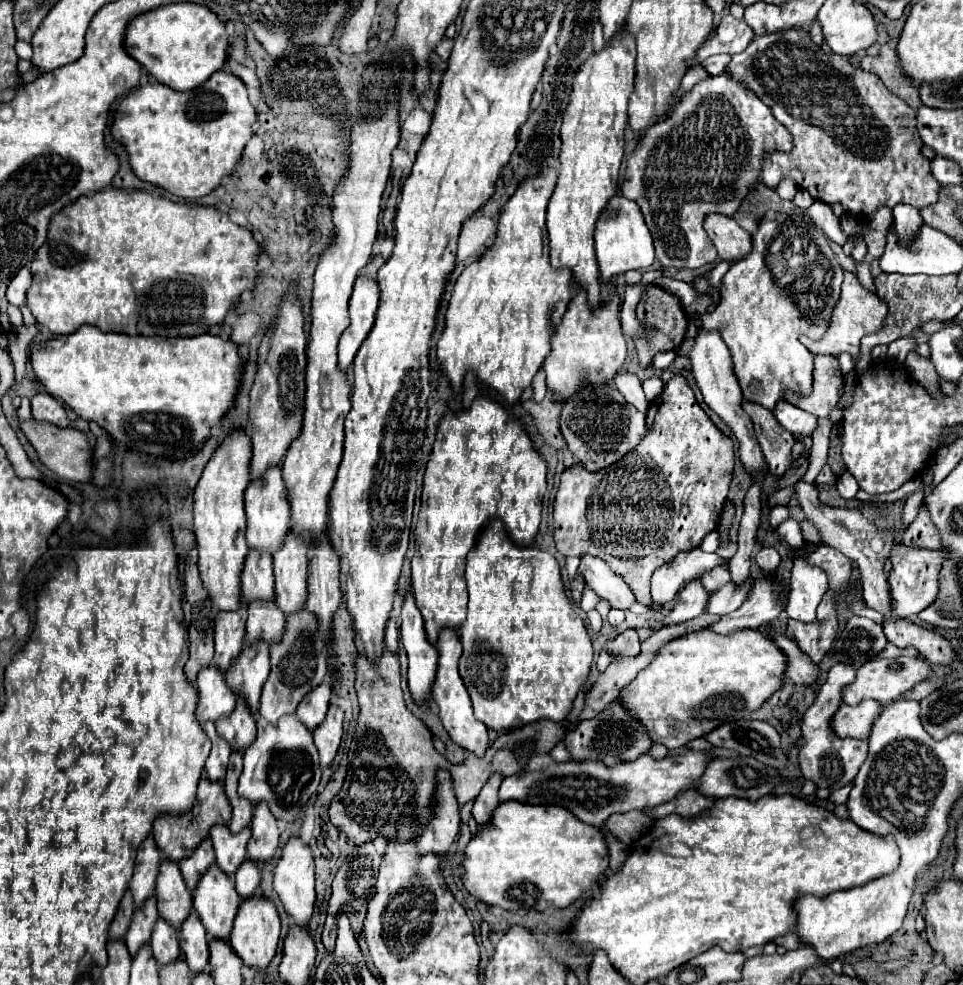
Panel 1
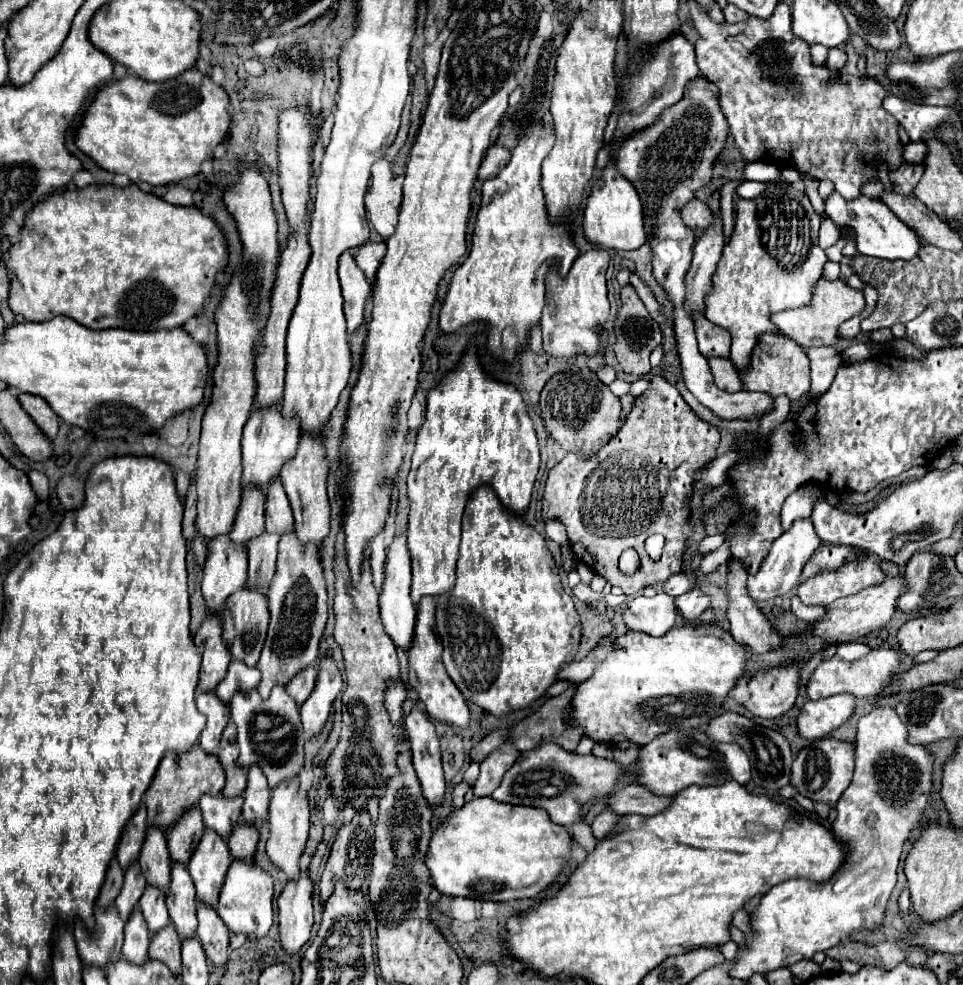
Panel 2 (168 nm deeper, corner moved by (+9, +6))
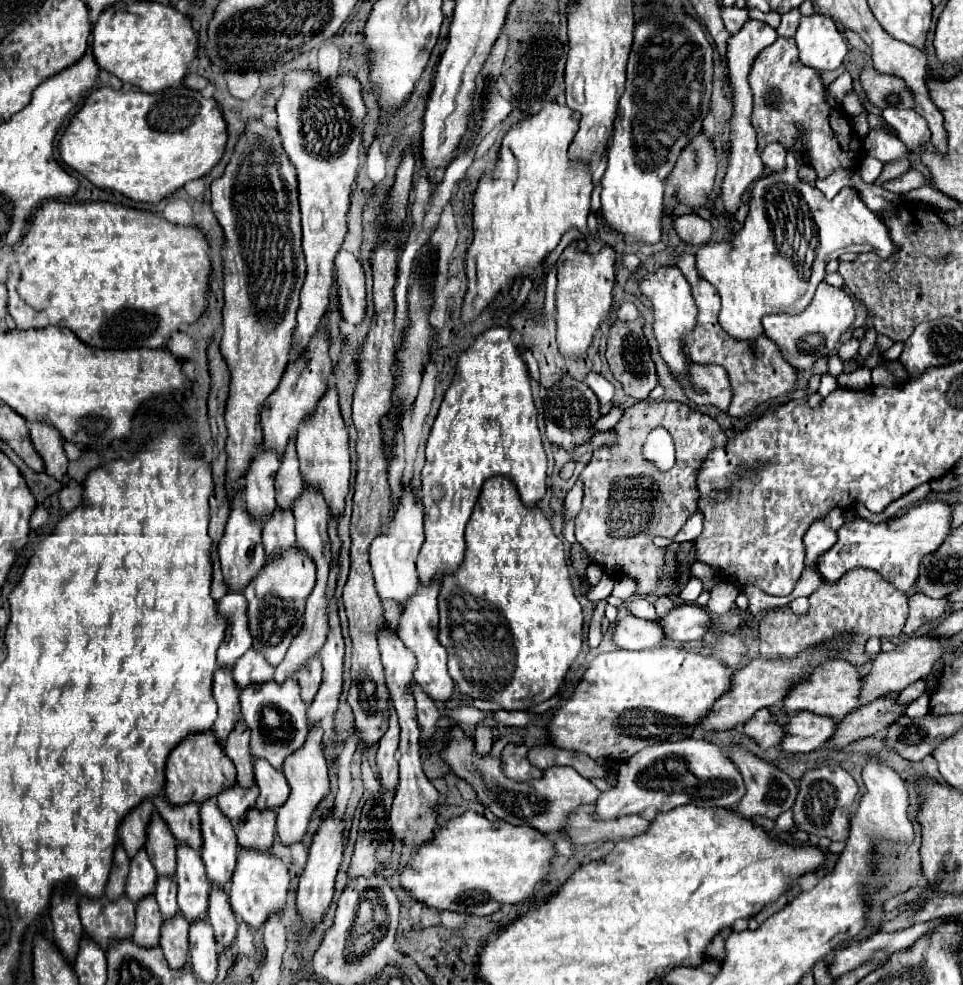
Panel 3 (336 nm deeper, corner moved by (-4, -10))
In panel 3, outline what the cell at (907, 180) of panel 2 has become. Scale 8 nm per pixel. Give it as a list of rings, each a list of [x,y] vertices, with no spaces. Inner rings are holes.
[[[910,168],[910,170],[908,170],[906,174],[902,174],[900,178],[886,182],[884,188],[890,190],[890,192],[894,192],[894,194],[904,194],[904,192],[910,192],[910,190],[914,190],[914,188],[922,188],[924,184],[926,184],[924,174],[920,174],[918,170]]]

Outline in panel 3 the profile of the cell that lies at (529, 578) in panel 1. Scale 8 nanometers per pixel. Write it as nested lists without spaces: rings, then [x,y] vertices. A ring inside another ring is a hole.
[[[490,478],[486,480],[482,494],[478,496],[478,502],[474,506],[474,512],[470,516],[470,522],[466,526],[466,556],[462,566],[456,570],[456,574],[448,574],[442,580],[440,596],[438,596],[438,606],[440,606],[440,632],[438,640],[440,644],[448,650],[448,672],[452,680],[456,682],[460,694],[470,696],[474,700],[486,700],[502,706],[504,710],[526,710],[530,706],[536,706],[552,696],[558,694],[558,690],[564,684],[564,676],[570,670],[572,662],[578,658],[582,650],[582,606],[574,596],[574,588],[570,584],[570,574],[566,568],[566,558],[564,558],[564,544],[562,540],[552,532],[552,526],[548,518],[542,514],[538,506],[526,508],[520,500],[520,494],[516,486],[508,478]]]

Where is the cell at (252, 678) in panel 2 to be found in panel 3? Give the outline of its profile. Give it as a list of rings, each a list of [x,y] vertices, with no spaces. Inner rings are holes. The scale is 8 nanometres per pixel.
[[[250,650],[250,652],[246,652],[246,656],[242,656],[242,660],[238,660],[232,674],[234,674],[238,688],[244,690],[250,684],[270,682],[274,668],[270,664],[266,664],[266,660],[262,660],[262,656],[258,656],[258,652]]]

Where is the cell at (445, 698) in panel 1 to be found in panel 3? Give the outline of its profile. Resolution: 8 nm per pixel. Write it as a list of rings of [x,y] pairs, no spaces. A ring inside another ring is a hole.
[[[434,582],[428,588],[418,588],[414,598],[402,606],[402,616],[398,624],[398,636],[406,648],[416,656],[414,680],[426,696],[430,696],[438,706],[446,706],[454,700],[454,682],[446,668],[446,648],[438,642],[438,592],[440,584]]]

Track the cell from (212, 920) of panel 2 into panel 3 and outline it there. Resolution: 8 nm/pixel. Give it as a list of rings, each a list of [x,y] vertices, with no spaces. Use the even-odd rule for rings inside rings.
[[[212,888],[210,892],[210,906],[208,906],[208,922],[214,928],[214,938],[222,950],[228,950],[236,938],[238,922],[230,908],[226,892],[218,892]]]

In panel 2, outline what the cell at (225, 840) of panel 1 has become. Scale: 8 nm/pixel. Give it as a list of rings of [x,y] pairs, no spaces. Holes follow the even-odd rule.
[[[201,796],[199,800],[205,826],[215,830],[223,838],[229,838],[235,822],[241,816],[241,806],[243,806],[241,796],[233,800],[223,800],[223,796]]]

